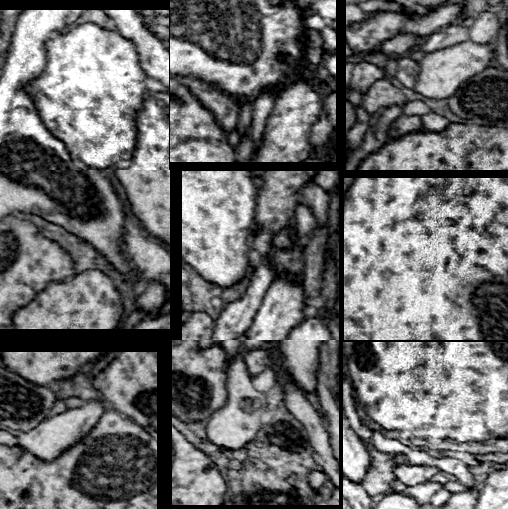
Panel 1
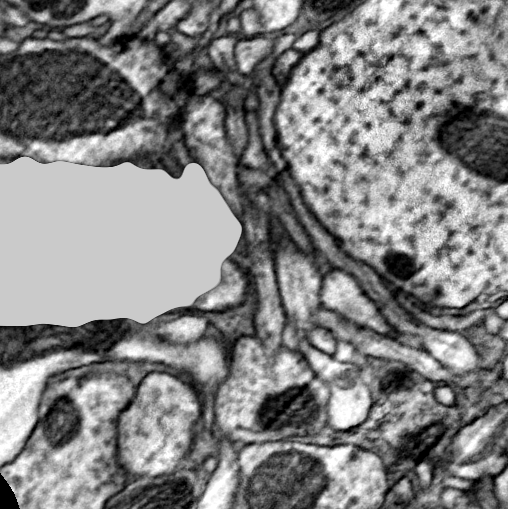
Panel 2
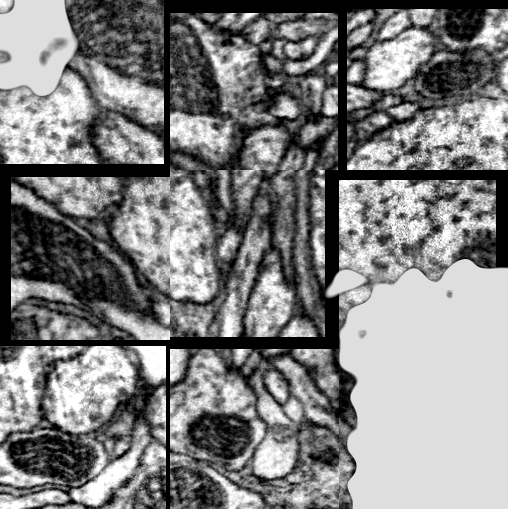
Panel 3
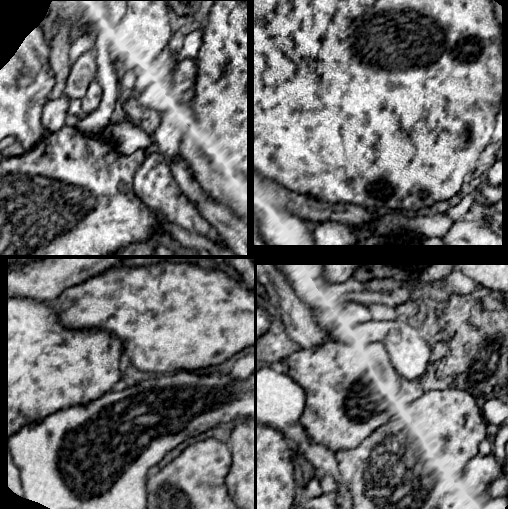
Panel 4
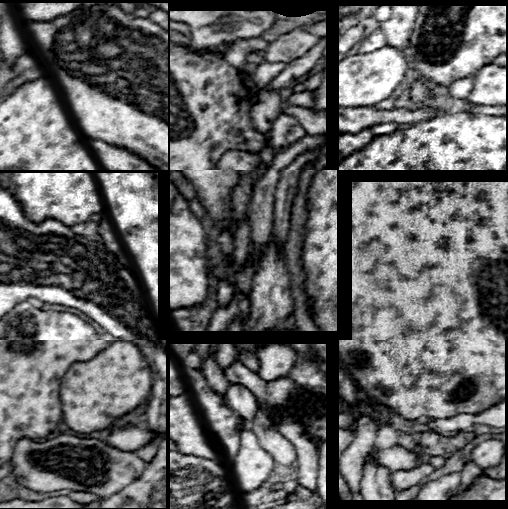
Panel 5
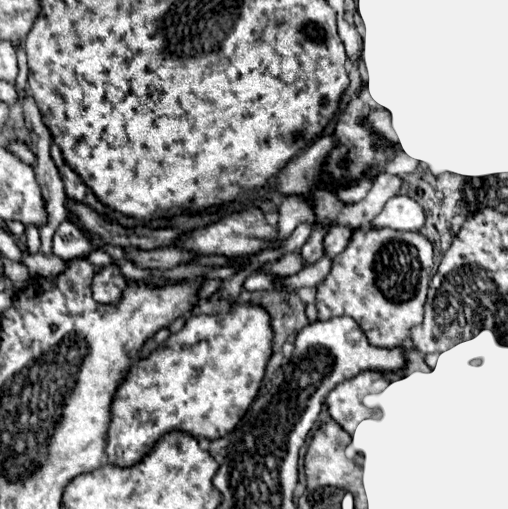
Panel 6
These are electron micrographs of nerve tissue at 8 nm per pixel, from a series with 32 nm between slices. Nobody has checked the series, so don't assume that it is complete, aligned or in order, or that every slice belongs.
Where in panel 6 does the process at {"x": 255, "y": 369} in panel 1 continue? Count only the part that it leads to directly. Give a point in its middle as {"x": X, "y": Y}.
{"x": 335, "y": 242}

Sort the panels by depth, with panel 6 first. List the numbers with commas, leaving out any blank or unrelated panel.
6, 5, 4, 3, 2, 1

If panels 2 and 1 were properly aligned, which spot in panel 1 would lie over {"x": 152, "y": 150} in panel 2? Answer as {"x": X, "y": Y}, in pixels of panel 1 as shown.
{"x": 238, "y": 101}

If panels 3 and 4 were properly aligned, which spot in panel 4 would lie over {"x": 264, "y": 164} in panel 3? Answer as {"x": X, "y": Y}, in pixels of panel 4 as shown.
{"x": 164, "y": 192}

